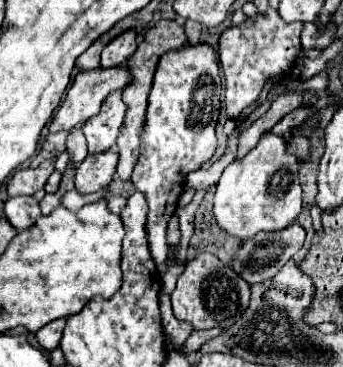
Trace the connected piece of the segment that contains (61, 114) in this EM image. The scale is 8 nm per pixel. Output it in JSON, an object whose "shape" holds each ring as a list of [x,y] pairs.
{"shape":[[[108,67],[108,69],[90,69],[90,71],[80,71],[74,77],[72,87],[66,93],[66,99],[62,101],[60,109],[56,111],[52,123],[50,123],[50,131],[70,131],[74,129],[78,123],[88,121],[90,117],[94,117],[100,111],[102,101],[108,97],[110,91],[116,89],[124,89],[128,87],[128,83],[132,83],[132,73],[128,73],[126,67]]]}

